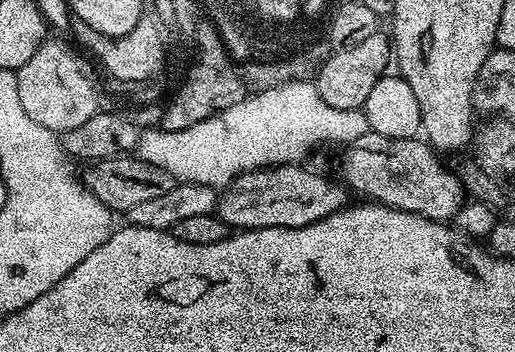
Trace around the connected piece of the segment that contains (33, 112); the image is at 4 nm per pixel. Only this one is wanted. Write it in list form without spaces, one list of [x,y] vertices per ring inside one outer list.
[[[43,42],[32,58],[16,73],[16,85],[20,89],[20,102],[24,104],[24,113],[44,125],[44,129],[61,133],[75,129],[100,111],[98,95],[90,84],[88,76],[82,72],[78,59],[62,43]]]

